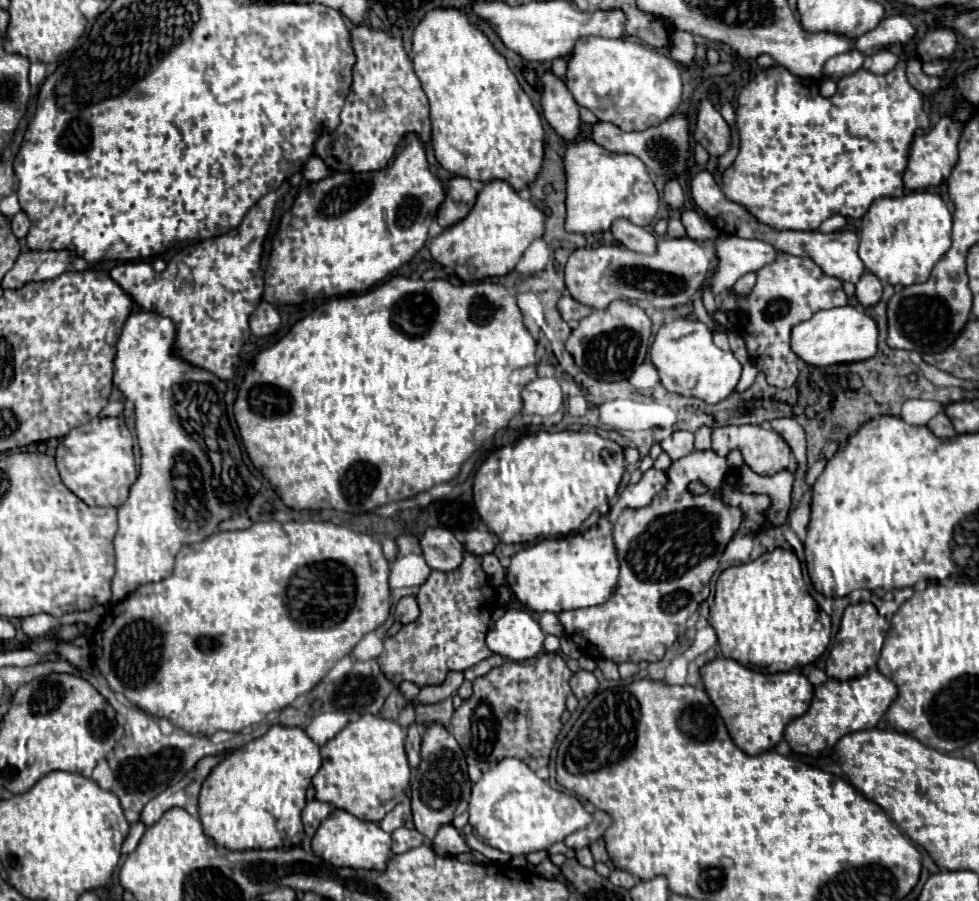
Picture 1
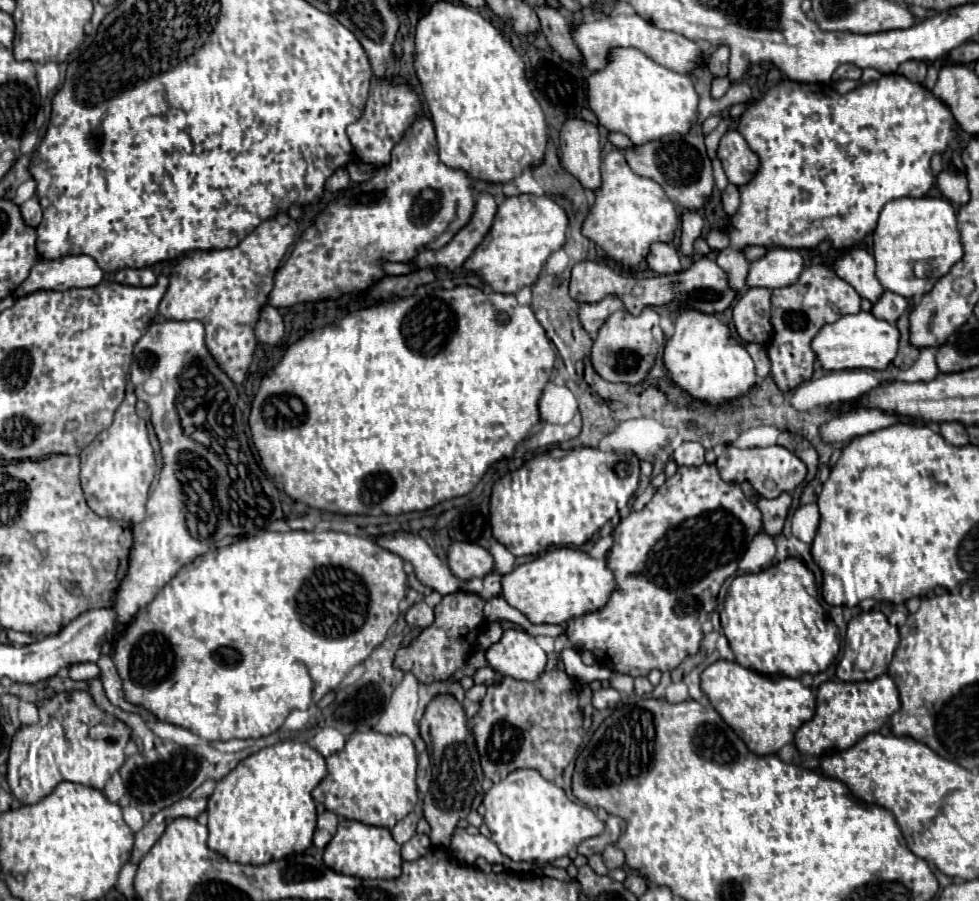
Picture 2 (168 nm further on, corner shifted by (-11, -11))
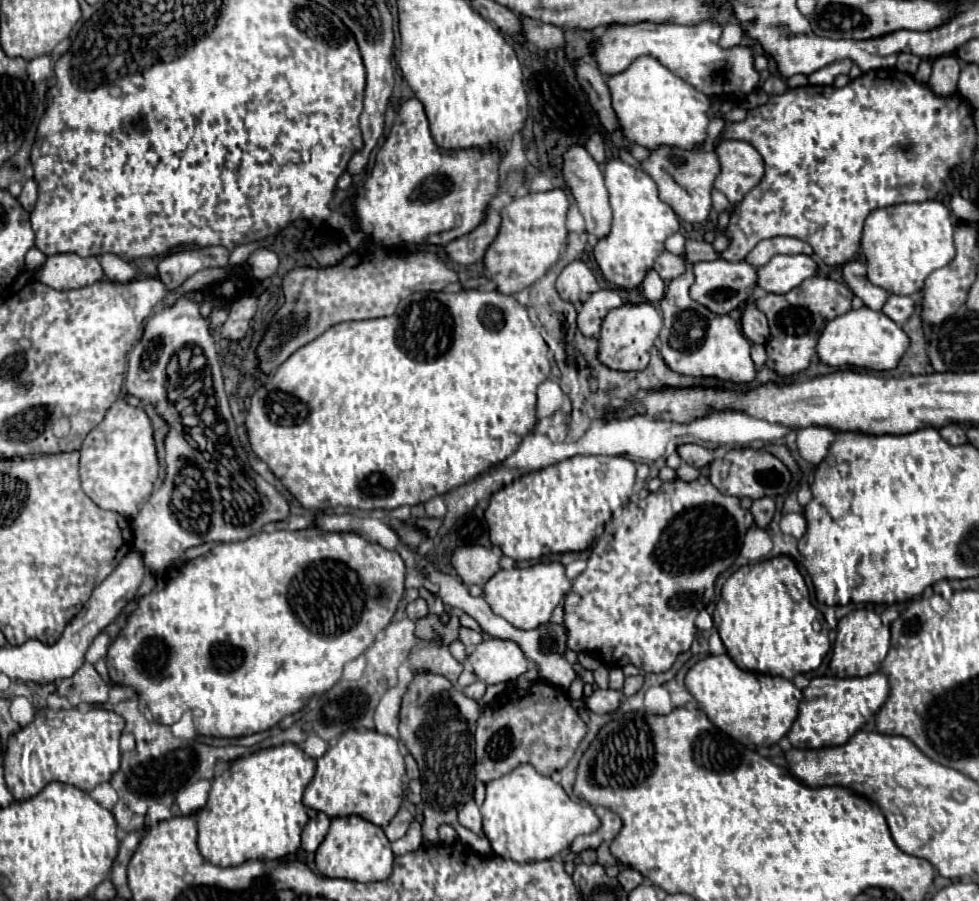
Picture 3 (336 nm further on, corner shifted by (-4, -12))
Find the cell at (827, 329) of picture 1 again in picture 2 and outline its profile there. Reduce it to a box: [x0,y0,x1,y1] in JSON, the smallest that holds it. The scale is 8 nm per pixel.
[812,311,900,371]

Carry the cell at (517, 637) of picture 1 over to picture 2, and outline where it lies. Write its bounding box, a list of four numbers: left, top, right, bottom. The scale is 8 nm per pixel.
[486,629,546,681]

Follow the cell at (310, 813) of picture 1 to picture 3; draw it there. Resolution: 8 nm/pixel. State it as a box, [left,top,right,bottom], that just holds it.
[301,812,331,852]

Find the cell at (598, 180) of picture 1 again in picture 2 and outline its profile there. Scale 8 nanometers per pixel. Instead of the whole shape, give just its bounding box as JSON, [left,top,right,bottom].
[584,151,678,269]

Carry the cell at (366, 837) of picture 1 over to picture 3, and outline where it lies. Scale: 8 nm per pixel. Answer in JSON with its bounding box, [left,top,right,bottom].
[315,816,393,882]

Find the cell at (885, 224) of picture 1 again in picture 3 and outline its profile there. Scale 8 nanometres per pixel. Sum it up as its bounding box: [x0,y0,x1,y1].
[861,200,955,296]

